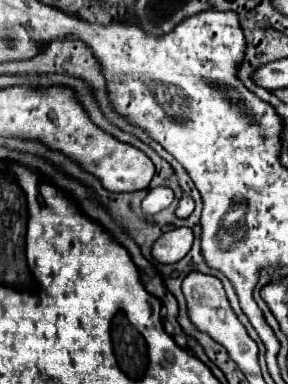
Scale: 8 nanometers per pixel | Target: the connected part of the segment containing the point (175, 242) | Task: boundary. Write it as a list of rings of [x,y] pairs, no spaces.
[[[178,227],[178,229],[166,231],[152,245],[152,257],[164,265],[178,263],[190,251],[192,239],[194,239],[192,229],[188,229],[188,227]]]

